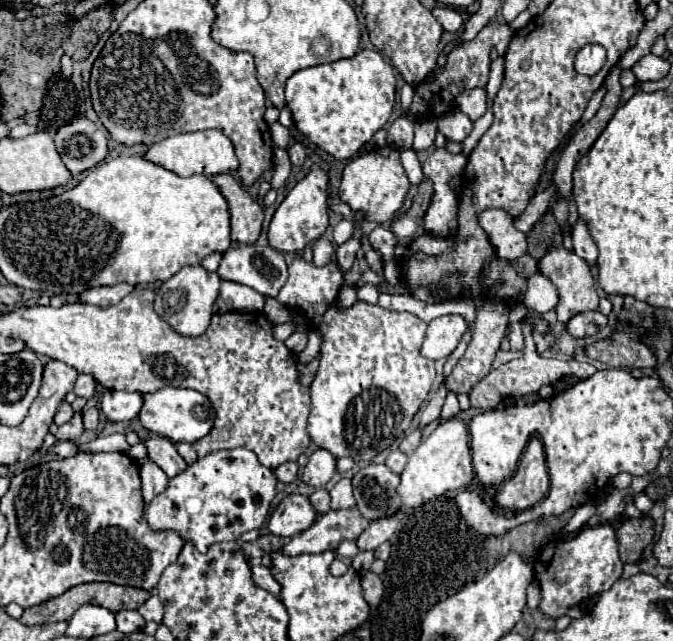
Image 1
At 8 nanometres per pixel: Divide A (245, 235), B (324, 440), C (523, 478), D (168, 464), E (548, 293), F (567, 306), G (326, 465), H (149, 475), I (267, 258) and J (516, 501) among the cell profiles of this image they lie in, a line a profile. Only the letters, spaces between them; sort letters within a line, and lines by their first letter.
A
B
C J
D
E
F
G
H
I

